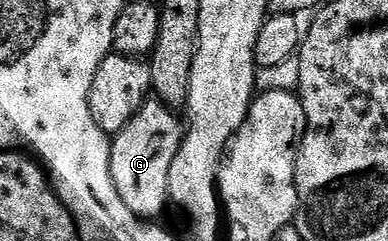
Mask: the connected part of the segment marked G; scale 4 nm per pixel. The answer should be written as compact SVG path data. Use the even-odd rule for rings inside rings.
M156 99L145 102L140 113L136 113L112 138L113 178L121 190L123 203L135 211L135 215L146 219L160 218L165 205L170 204L167 175L171 175L171 163L183 140L183 121L168 105Z

